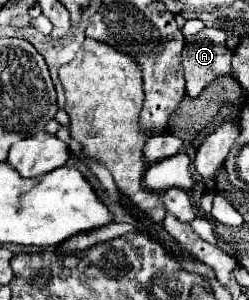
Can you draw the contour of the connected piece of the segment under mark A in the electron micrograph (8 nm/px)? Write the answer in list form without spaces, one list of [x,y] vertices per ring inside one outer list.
[[[206,27],[200,35],[186,39],[182,51],[182,65],[186,77],[186,93],[198,97],[200,91],[214,79],[232,75],[232,49],[226,47],[226,35],[222,29]]]

